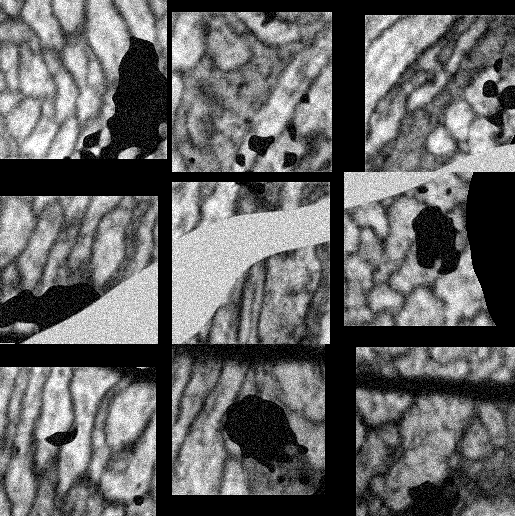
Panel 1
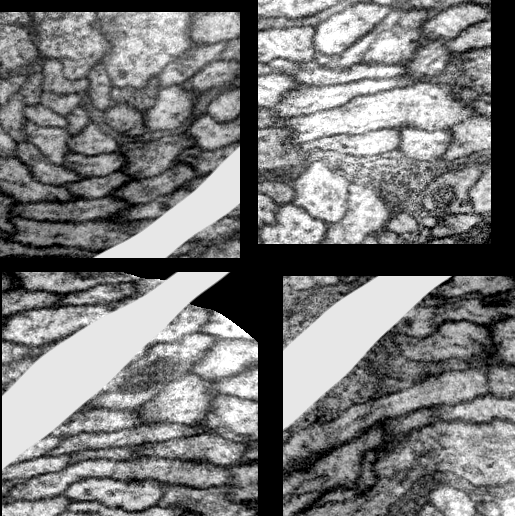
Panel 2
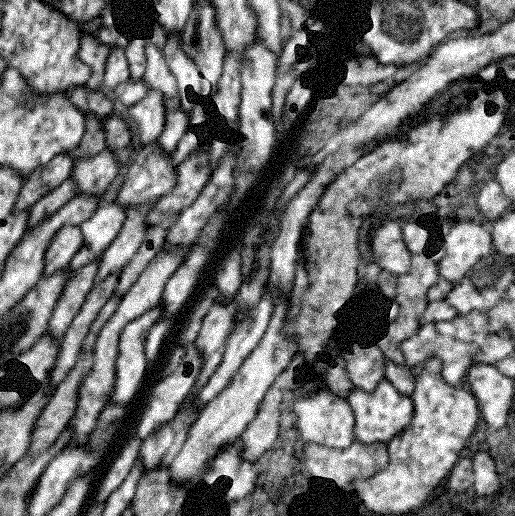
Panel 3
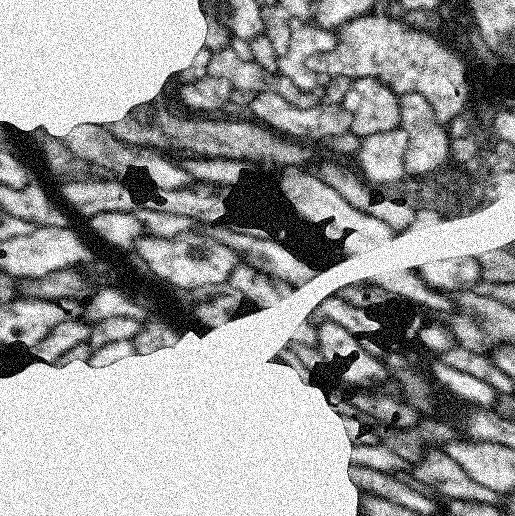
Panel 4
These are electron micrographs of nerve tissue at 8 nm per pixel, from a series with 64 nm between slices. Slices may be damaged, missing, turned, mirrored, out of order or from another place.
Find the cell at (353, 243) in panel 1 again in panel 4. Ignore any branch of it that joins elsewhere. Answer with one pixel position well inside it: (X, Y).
(210, 93)

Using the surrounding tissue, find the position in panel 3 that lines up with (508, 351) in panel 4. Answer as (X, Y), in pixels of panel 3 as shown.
(141, 510)

